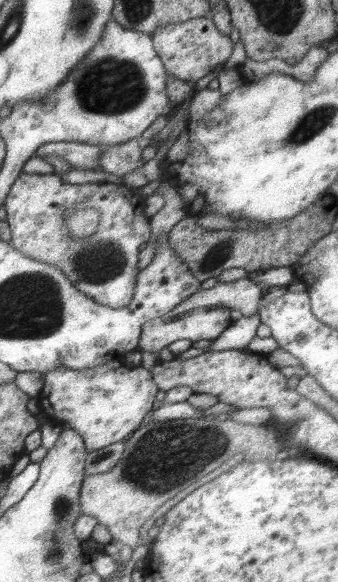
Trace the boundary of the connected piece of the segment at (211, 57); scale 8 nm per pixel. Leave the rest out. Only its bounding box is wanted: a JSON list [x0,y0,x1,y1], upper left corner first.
[155,17,233,81]

